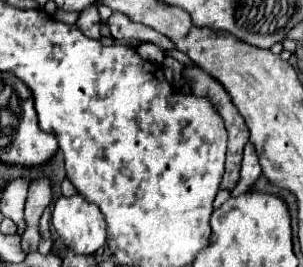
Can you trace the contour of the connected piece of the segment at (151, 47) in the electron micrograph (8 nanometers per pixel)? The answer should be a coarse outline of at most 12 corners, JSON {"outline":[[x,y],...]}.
{"outline":[[142,43],[136,51],[142,59],[162,63],[164,53],[154,43]]}

